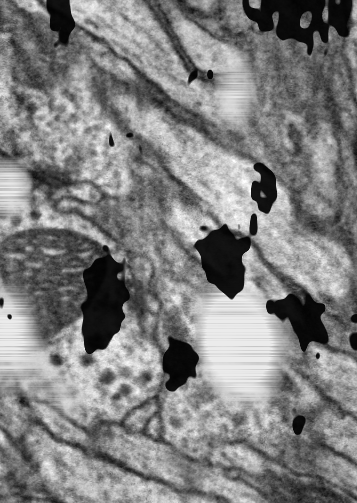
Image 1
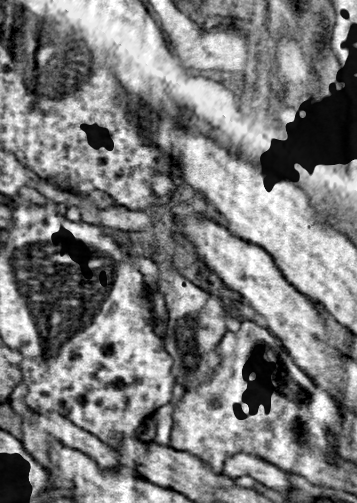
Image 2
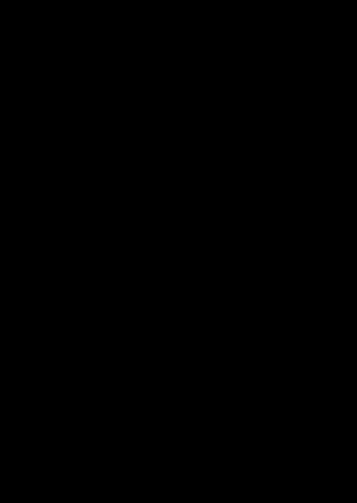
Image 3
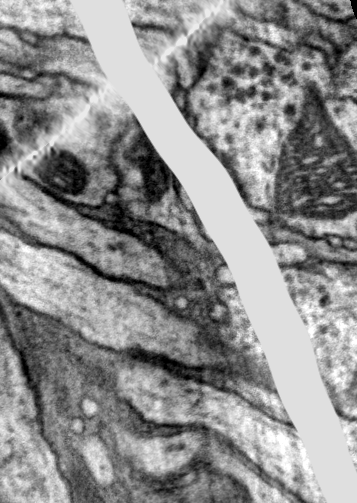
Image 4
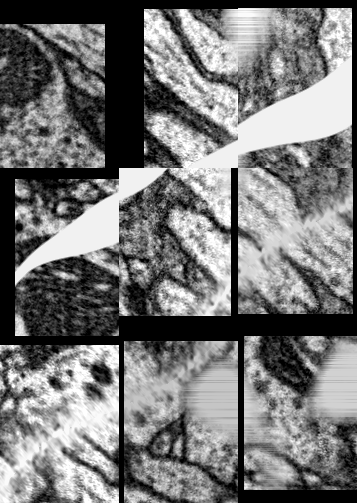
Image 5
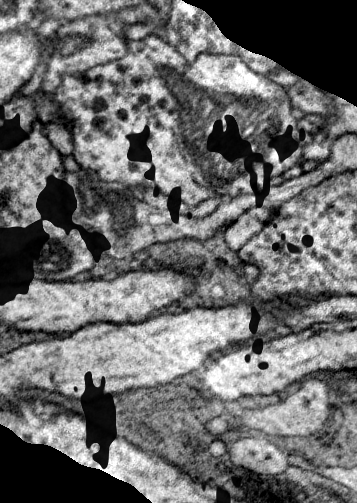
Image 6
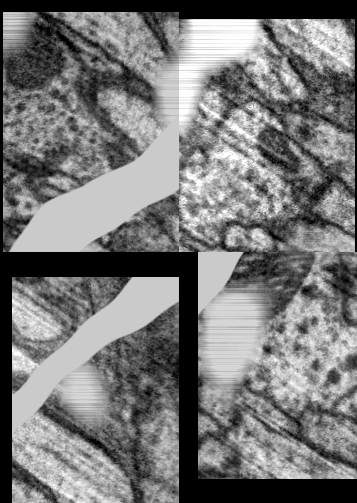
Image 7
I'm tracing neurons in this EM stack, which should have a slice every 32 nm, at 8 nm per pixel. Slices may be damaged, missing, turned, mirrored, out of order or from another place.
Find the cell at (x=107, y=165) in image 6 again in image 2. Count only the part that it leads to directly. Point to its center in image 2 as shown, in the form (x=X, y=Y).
(x=86, y=329)

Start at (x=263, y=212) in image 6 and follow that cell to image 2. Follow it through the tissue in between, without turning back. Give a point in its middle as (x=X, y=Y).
(x=118, y=219)

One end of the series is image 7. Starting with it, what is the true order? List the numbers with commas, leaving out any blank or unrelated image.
7, 1, 5, 2, 4, 6

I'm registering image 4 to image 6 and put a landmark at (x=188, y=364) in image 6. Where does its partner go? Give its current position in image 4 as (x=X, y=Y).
(x=112, y=341)

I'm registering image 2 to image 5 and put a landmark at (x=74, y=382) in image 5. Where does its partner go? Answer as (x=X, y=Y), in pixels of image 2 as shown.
(x=83, y=362)

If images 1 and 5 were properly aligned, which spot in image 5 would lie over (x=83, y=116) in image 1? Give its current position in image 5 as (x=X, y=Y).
(x=53, y=130)

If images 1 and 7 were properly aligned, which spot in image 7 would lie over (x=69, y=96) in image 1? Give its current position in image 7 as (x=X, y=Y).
(x=60, y=97)

